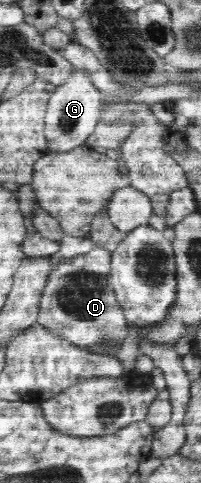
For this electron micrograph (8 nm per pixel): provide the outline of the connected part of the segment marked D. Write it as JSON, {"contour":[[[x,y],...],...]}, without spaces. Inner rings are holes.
{"contour":[[[95,246],[88,253],[60,261],[48,275],[40,299],[40,313],[38,313],[37,323],[44,326],[50,334],[64,338],[74,345],[84,347],[94,354],[116,355],[122,341],[127,337],[128,325],[124,310],[117,303],[117,298],[110,286],[110,271],[111,252],[103,247]],[[104,340],[112,340],[112,342],[116,342],[116,345],[112,345],[110,351],[105,351],[103,349]]]}

